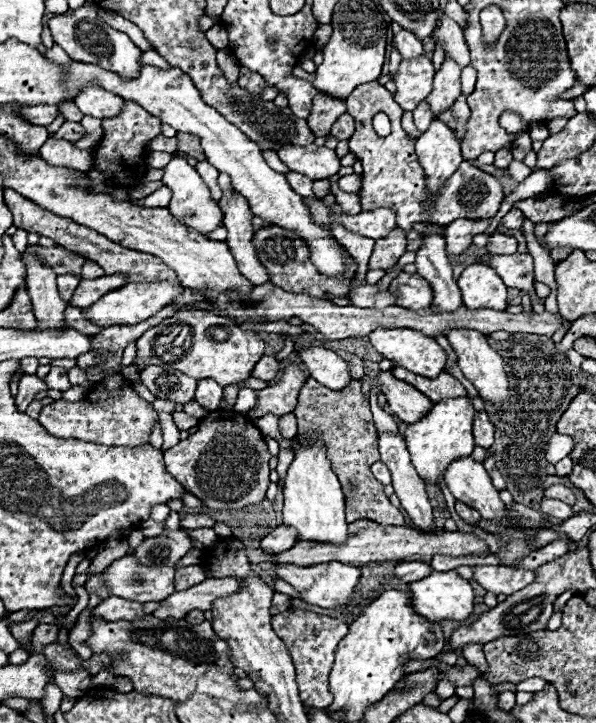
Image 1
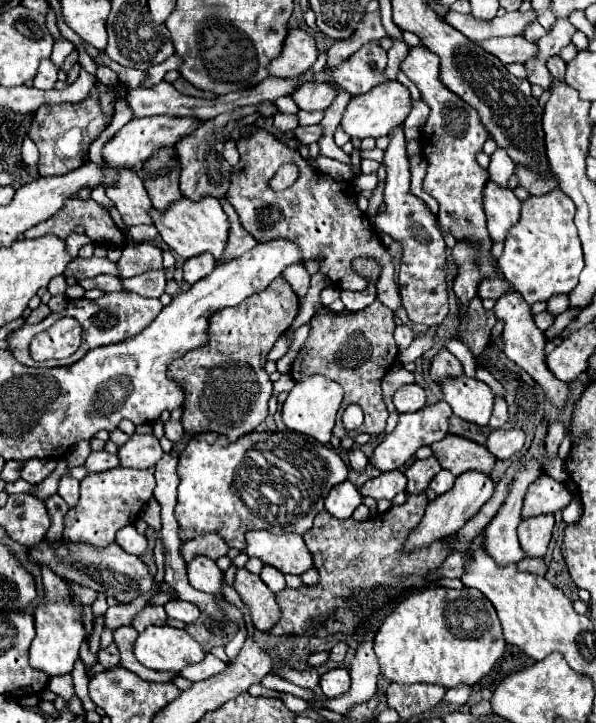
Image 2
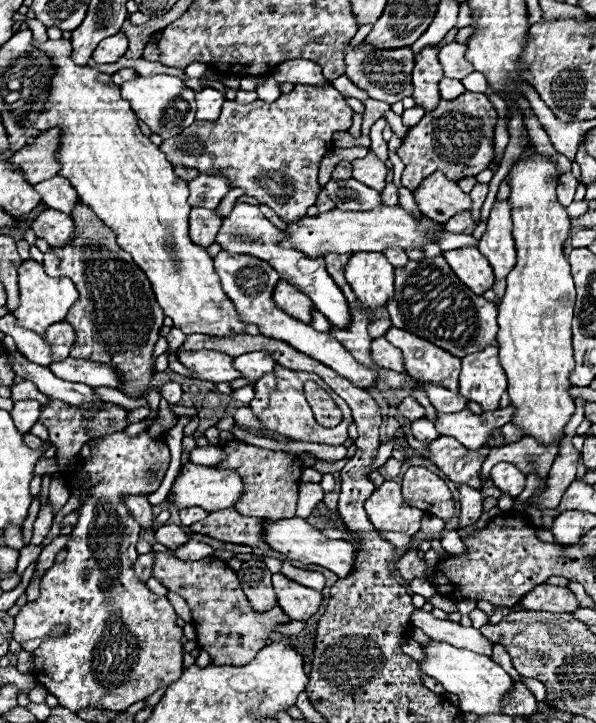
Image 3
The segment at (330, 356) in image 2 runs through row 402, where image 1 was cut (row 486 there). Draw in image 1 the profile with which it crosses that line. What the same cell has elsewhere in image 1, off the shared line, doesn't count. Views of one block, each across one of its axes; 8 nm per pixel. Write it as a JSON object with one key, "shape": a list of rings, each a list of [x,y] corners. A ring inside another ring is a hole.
{"shape":[[[308,378],[300,390],[300,398],[294,414],[298,418],[300,434],[322,436],[328,458],[332,462],[332,470],[340,478],[342,492],[346,496],[348,522],[358,518],[368,518],[384,526],[402,526],[404,524],[402,512],[390,504],[388,496],[384,494],[384,486],[370,472],[370,466],[380,460],[380,454],[376,442],[376,428],[370,412],[370,400],[362,394],[360,382],[352,380],[348,388],[342,388],[340,392],[332,392],[324,384]]]}

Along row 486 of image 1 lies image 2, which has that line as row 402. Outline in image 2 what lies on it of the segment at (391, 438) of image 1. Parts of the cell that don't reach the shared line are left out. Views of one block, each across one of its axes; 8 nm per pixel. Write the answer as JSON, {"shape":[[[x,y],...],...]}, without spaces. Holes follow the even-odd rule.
{"shape":[[[406,384],[394,394],[394,406],[398,412],[416,412],[424,408],[426,394],[418,384]]]}

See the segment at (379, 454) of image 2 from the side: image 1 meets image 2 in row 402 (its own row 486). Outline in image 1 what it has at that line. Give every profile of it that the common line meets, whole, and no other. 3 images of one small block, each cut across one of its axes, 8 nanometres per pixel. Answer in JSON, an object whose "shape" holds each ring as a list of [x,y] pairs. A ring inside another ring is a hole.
{"shape":[[[452,398],[452,400],[442,400],[436,402],[434,408],[416,424],[411,424],[404,432],[412,464],[418,472],[418,476],[430,484],[436,484],[442,490],[445,497],[451,518],[455,520],[458,530],[476,534],[483,539],[493,554],[502,549],[503,544],[491,533],[485,532],[480,527],[468,526],[456,513],[454,504],[456,499],[453,497],[446,484],[444,484],[444,468],[452,464],[452,460],[460,460],[460,456],[470,456],[474,450],[474,438],[472,438],[472,418],[474,418],[474,408],[468,404],[468,398]],[[455,512],[455,513],[454,513]]]}

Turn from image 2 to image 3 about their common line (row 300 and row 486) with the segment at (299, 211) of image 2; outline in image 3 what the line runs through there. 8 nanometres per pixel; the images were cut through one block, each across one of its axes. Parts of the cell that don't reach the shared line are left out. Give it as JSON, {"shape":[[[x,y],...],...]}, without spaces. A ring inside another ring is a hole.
{"shape":[[[392,480],[384,482],[378,490],[374,490],[374,494],[366,500],[364,508],[376,530],[392,530],[406,536],[412,536],[420,530],[420,520],[424,514],[418,508],[408,510],[400,492],[400,484]]]}

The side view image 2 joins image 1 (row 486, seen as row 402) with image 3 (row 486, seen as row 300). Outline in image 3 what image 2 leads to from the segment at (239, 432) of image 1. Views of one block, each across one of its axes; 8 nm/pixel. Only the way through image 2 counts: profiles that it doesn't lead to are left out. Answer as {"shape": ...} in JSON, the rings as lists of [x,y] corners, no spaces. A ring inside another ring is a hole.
{"shape":[[[230,440],[222,444],[222,450],[224,450],[224,458],[218,464],[214,464],[214,468],[234,470],[244,482],[244,492],[234,504],[236,512],[240,512],[242,516],[270,518],[270,520],[296,516],[296,500],[298,500],[298,486],[300,486],[298,482],[304,468],[302,460],[296,454],[264,450],[240,440]]]}

